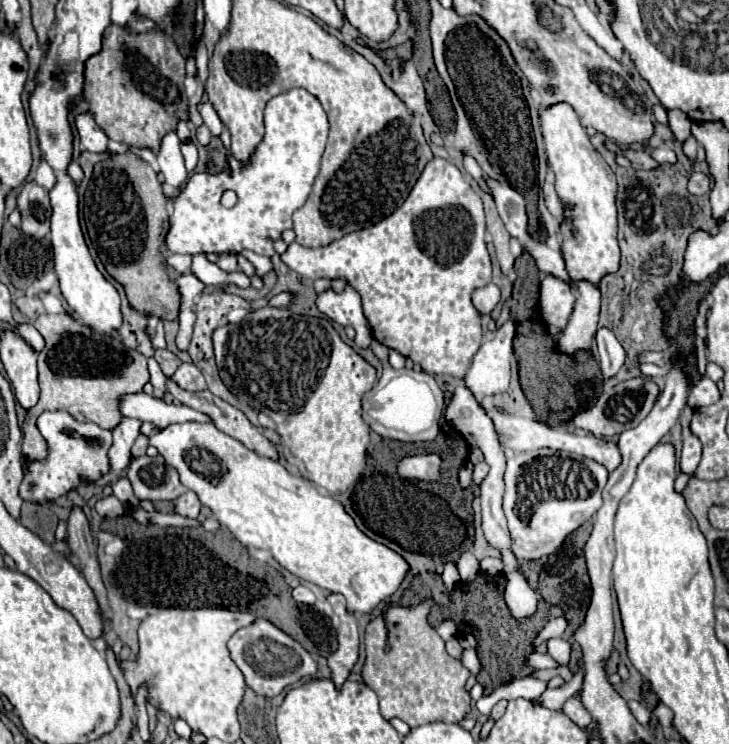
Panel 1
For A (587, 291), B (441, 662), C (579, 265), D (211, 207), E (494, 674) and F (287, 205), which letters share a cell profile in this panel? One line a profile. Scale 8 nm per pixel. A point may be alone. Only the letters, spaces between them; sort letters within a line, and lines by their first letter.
A
B
C
D F
E

